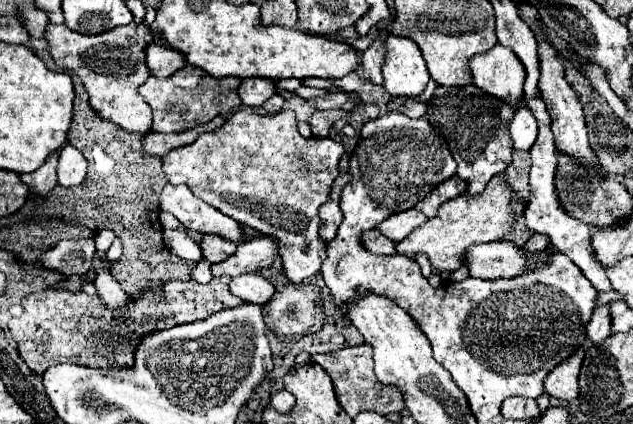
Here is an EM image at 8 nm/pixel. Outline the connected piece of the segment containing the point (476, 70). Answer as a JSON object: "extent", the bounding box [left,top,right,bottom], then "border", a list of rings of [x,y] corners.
{"extent":[468,45,526,105],"border":[[[494,45],[492,49],[474,55],[474,59],[468,61],[468,69],[472,73],[472,85],[482,89],[484,93],[508,105],[522,101],[526,71],[522,61],[506,47]]]}

